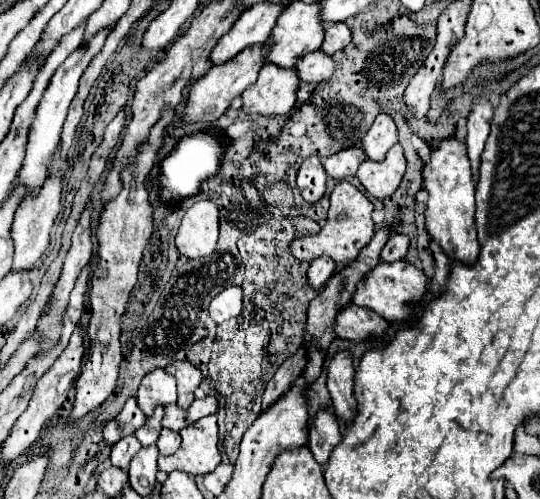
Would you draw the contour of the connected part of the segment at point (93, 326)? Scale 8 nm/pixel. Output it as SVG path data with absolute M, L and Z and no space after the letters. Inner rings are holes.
M165 110L163 118L151 128L147 144L139 148L139 156L121 172L123 190L115 200L111 200L101 214L101 222L97 228L97 240L99 240L99 262L91 276L91 290L89 290L89 308L91 318L87 324L87 336L89 336L89 354L85 360L85 366L81 368L81 374L75 382L75 400L69 414L69 420L77 420L85 416L87 412L97 410L115 390L117 376L119 376L119 364L123 360L121 356L121 316L127 304L127 298L137 282L139 262L143 256L145 246L149 244L151 232L153 232L153 214L149 204L149 192L145 186L145 178L149 176L151 168L157 162L157 150L163 142L165 126L175 118L175 112Z

